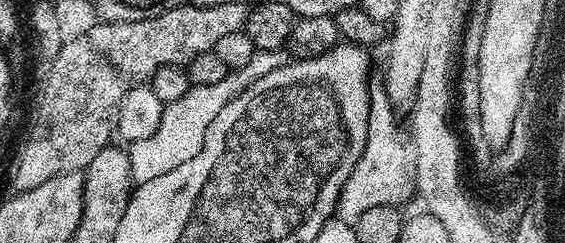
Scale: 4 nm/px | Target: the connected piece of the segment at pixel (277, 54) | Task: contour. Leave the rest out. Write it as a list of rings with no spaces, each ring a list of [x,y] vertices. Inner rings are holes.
[[[286,49],[282,50],[256,50],[253,60],[245,64],[245,68],[237,68],[228,72],[225,80],[217,84],[205,84],[204,86],[192,86],[181,96],[181,100],[173,100],[166,103],[161,112],[161,124],[157,124],[157,132],[149,136],[149,140],[137,140],[130,143],[127,155],[131,165],[131,181],[138,184],[145,180],[153,180],[157,176],[165,176],[165,172],[173,172],[173,168],[185,164],[185,160],[193,160],[197,152],[201,152],[205,132],[209,124],[213,124],[217,112],[225,108],[238,94],[243,94],[249,84],[261,80],[267,72],[273,72],[282,66],[288,66],[292,57]]]

